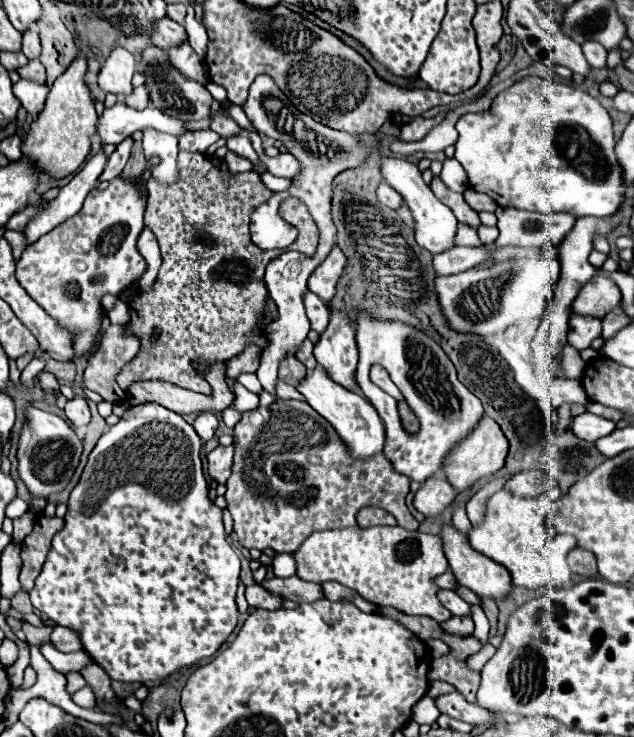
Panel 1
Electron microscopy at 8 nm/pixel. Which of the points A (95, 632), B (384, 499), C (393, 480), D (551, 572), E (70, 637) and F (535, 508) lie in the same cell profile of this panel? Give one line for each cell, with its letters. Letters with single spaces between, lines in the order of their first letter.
A
B C
D F
E

